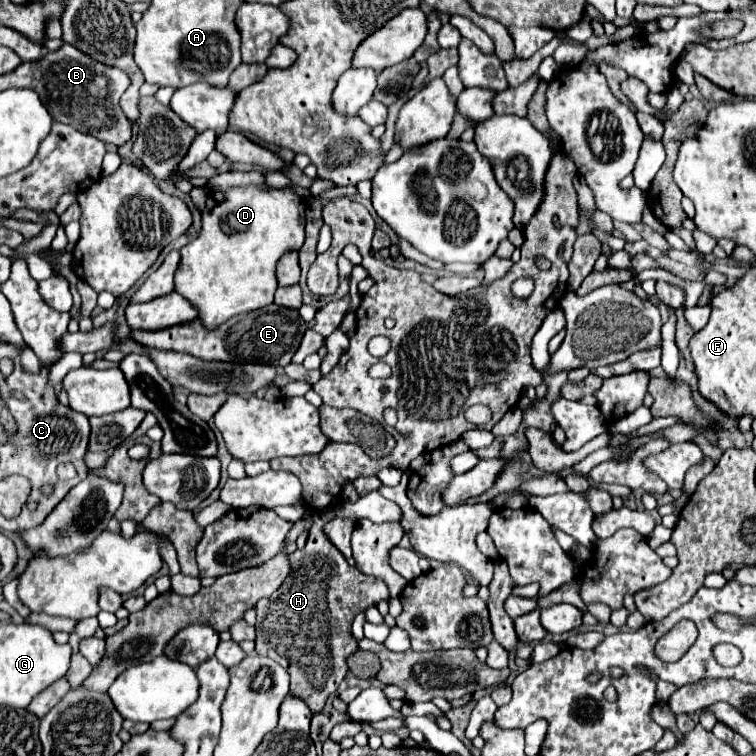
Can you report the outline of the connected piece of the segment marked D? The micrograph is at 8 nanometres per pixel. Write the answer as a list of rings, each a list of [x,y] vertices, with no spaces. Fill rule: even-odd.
[[[261,185],[231,187],[229,191],[208,194],[205,209],[201,211],[201,233],[195,241],[181,249],[179,271],[175,273],[175,291],[185,295],[199,309],[199,317],[209,329],[219,327],[239,313],[261,309],[273,303],[277,289],[277,261],[289,253],[299,251],[305,239],[305,205],[291,189],[267,189]]]

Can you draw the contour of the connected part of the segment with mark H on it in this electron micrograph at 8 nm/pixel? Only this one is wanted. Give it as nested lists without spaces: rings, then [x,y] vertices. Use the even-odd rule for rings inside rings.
[[[327,507],[323,511],[313,513],[313,525],[309,529],[307,545],[295,551],[289,557],[289,575],[283,585],[275,591],[275,595],[257,601],[257,637],[255,637],[255,651],[269,655],[279,665],[287,667],[291,675],[291,693],[305,699],[313,713],[321,711],[327,697],[337,691],[339,683],[347,673],[347,657],[357,651],[357,641],[351,637],[351,621],[353,617],[367,609],[369,605],[379,603],[381,599],[389,599],[389,589],[383,579],[371,577],[361,573],[357,567],[351,567],[343,553],[327,539],[323,525],[335,517],[335,509]]]

